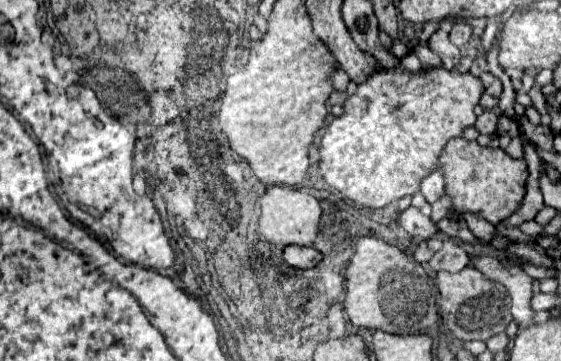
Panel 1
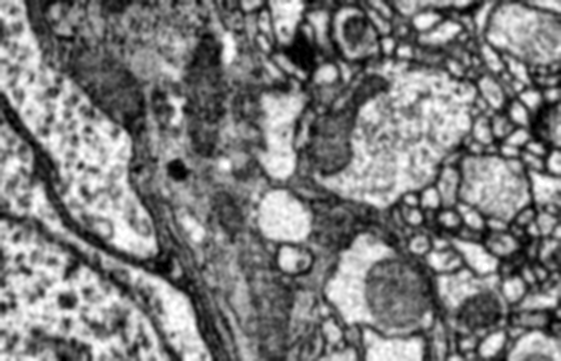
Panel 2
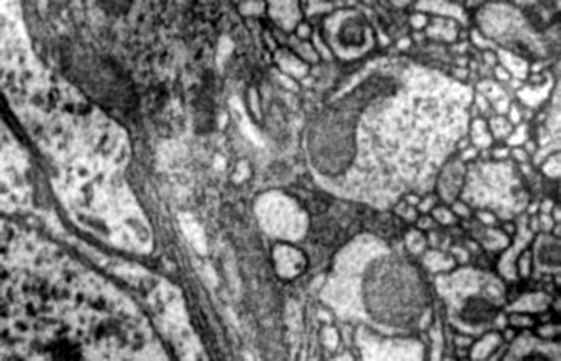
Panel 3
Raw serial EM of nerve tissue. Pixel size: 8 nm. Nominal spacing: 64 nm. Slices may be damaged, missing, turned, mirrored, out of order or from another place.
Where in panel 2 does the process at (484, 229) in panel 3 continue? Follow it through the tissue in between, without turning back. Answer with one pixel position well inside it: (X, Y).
(502, 244)

